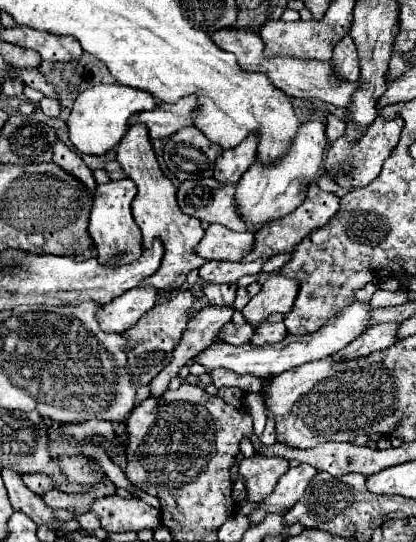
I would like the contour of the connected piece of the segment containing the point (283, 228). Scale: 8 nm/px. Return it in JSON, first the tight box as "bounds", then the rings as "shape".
{"bounds":[242,184,340,262],"shape":[[[312,184],[308,188],[308,194],[306,194],[306,200],[288,216],[264,226],[260,232],[256,232],[256,242],[254,242],[254,248],[242,258],[242,262],[252,262],[252,260],[258,260],[258,258],[270,258],[274,254],[286,254],[286,252],[292,252],[294,246],[306,238],[312,230],[316,228],[322,228],[340,208],[340,200],[334,196],[334,194],[328,194],[324,190],[316,192],[316,184]]]}

